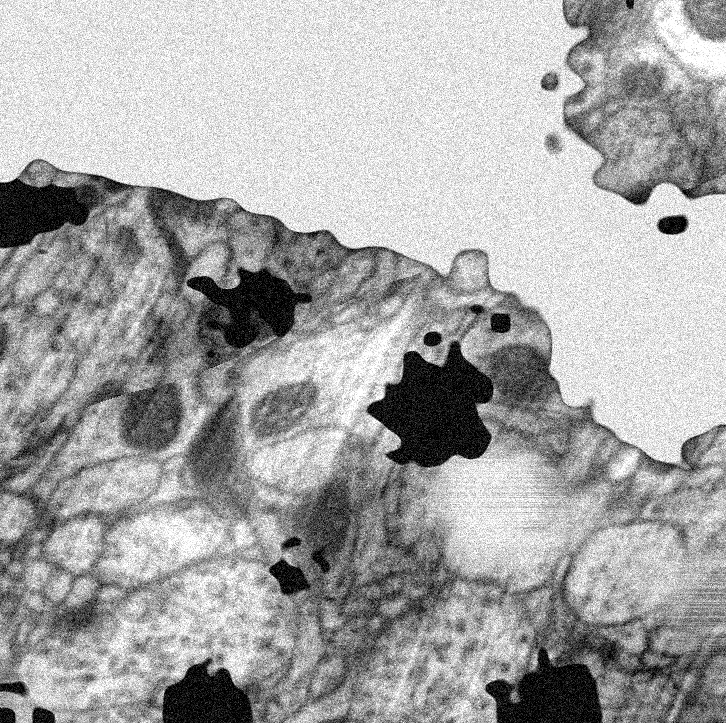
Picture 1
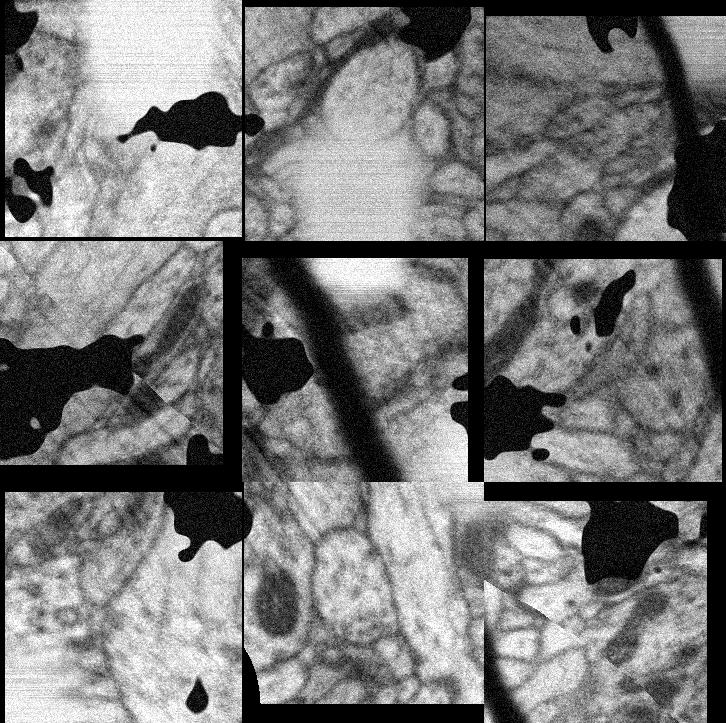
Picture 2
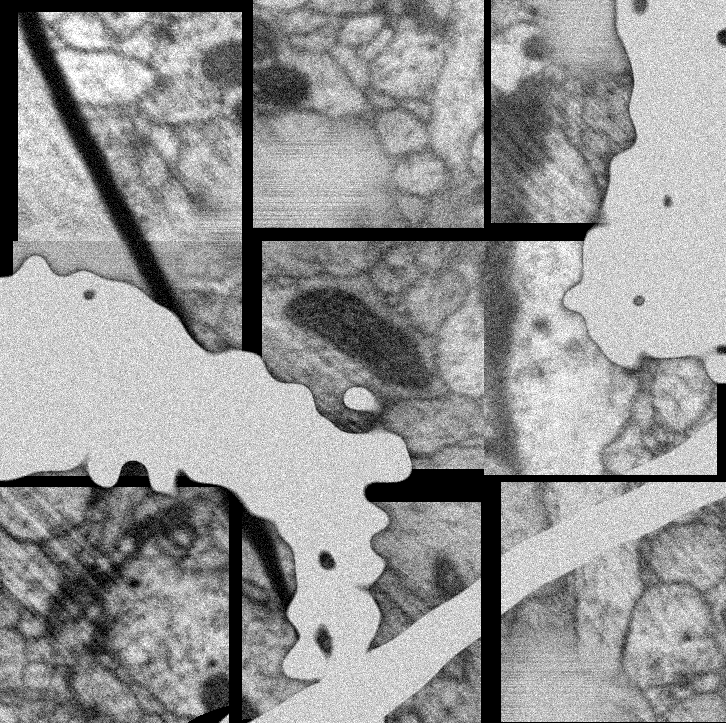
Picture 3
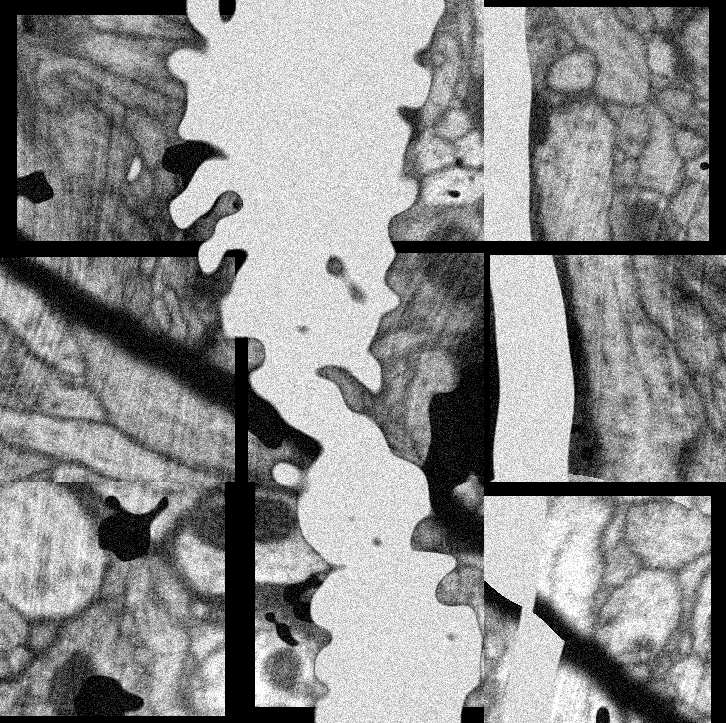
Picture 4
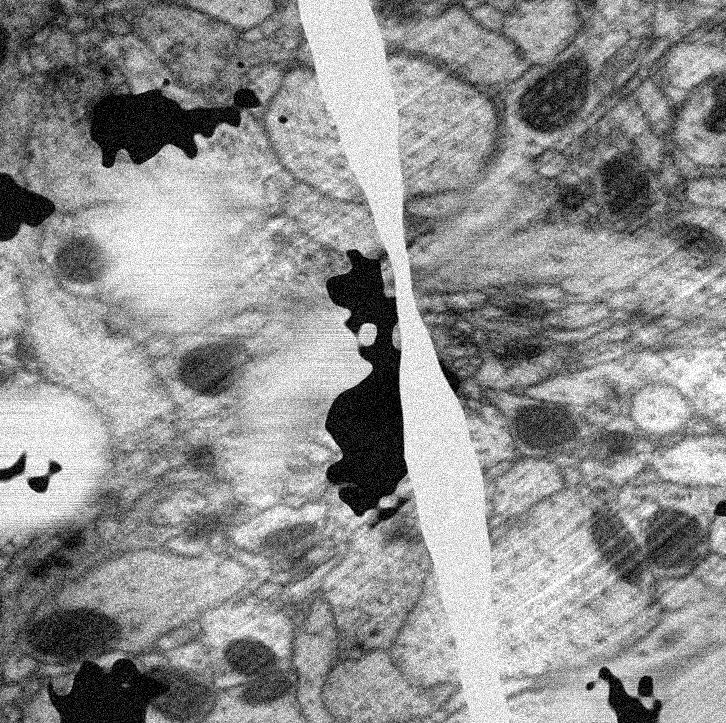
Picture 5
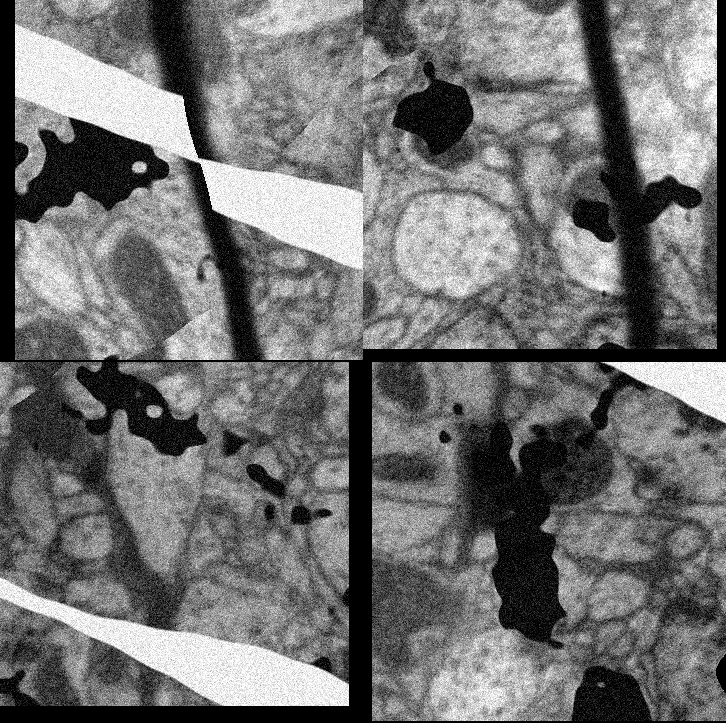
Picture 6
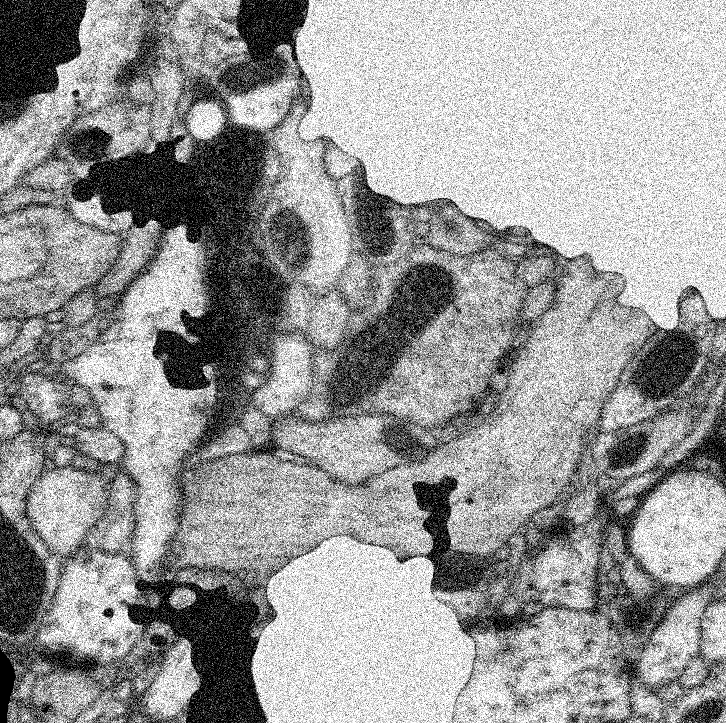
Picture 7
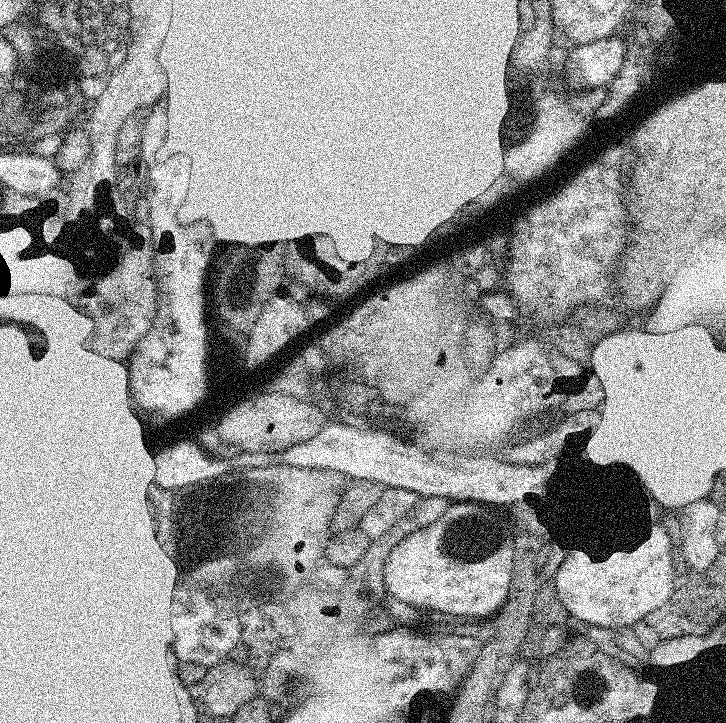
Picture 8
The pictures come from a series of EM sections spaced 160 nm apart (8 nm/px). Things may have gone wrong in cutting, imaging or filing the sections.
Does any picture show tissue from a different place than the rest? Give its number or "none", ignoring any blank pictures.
5

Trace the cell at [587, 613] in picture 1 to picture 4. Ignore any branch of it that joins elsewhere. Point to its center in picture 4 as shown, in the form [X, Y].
[40, 549]

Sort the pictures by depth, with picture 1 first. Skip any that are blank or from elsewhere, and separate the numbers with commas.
1, 6, 8, 4, 2, 3, 7

